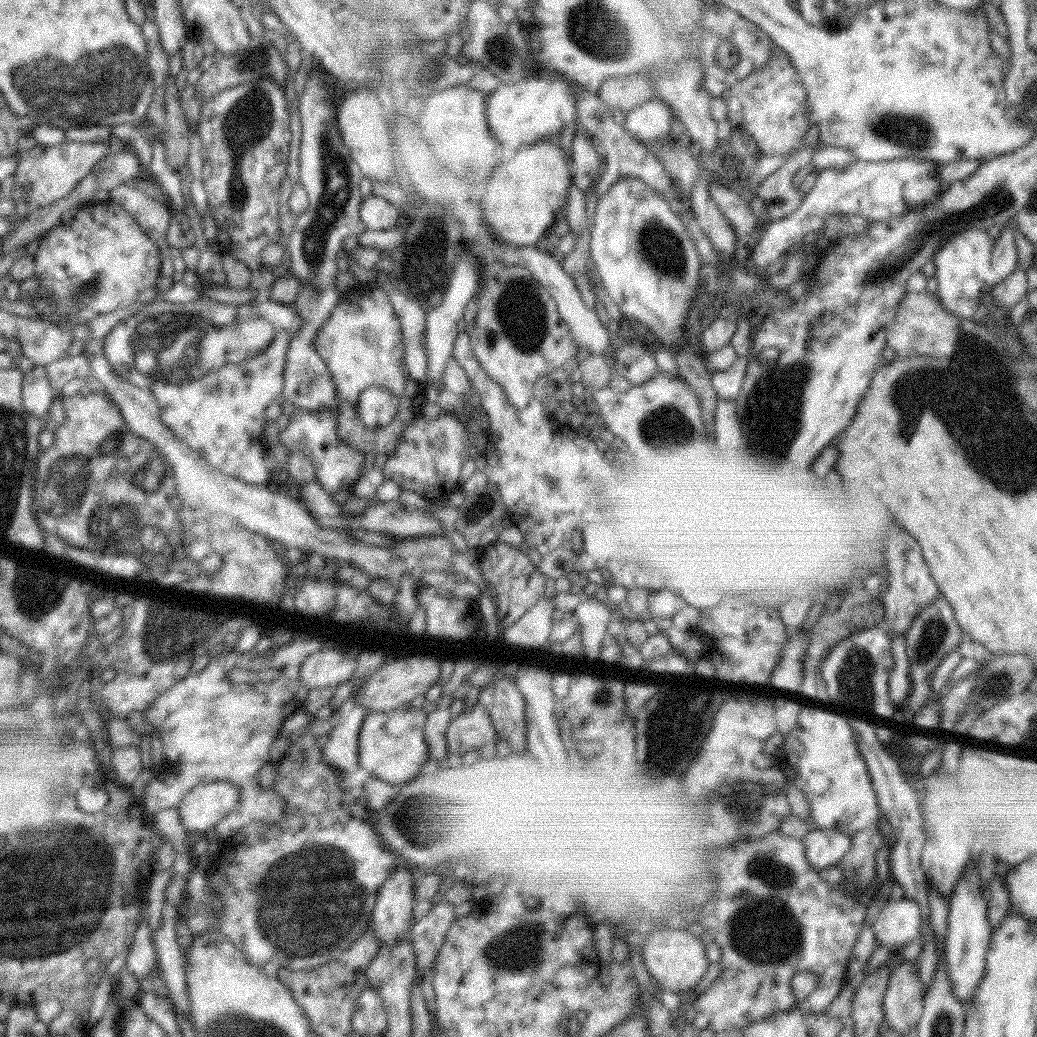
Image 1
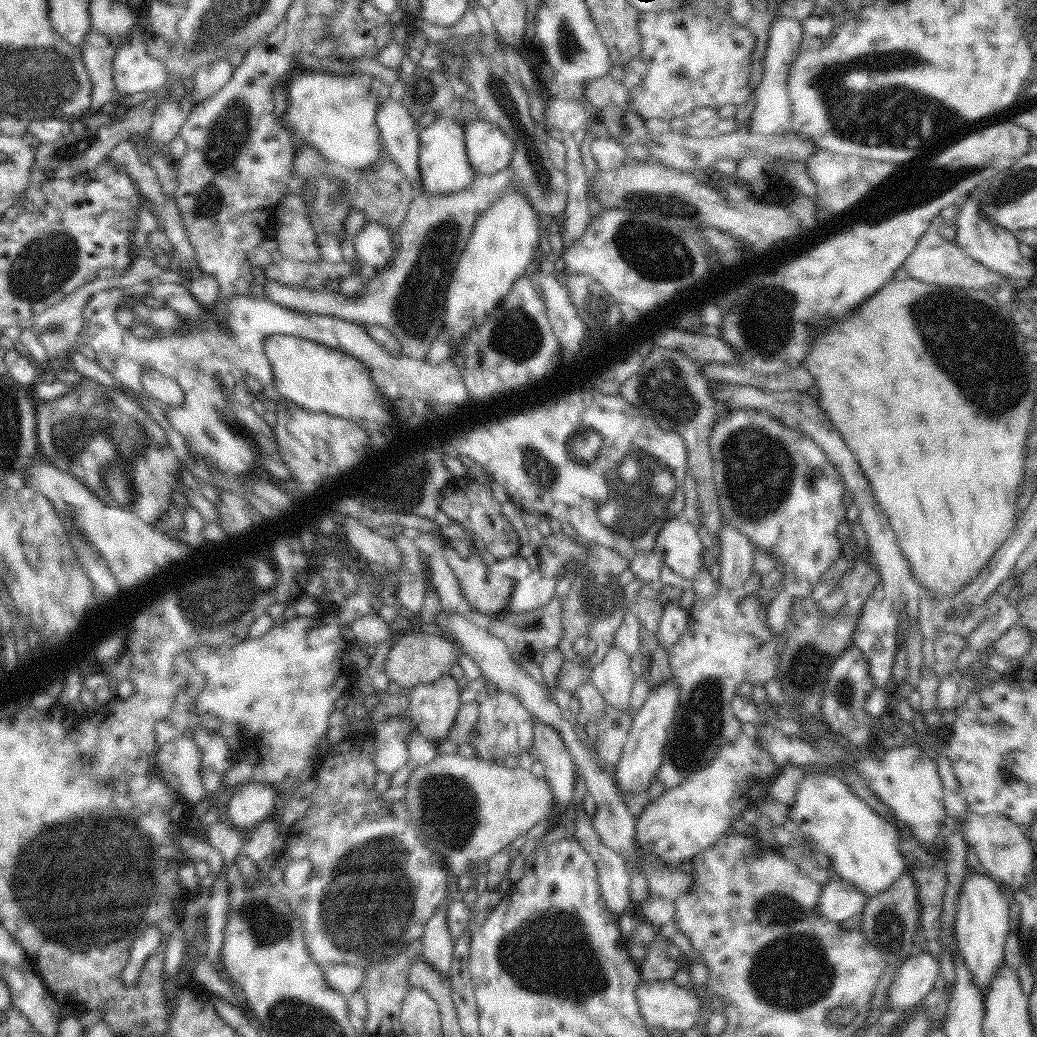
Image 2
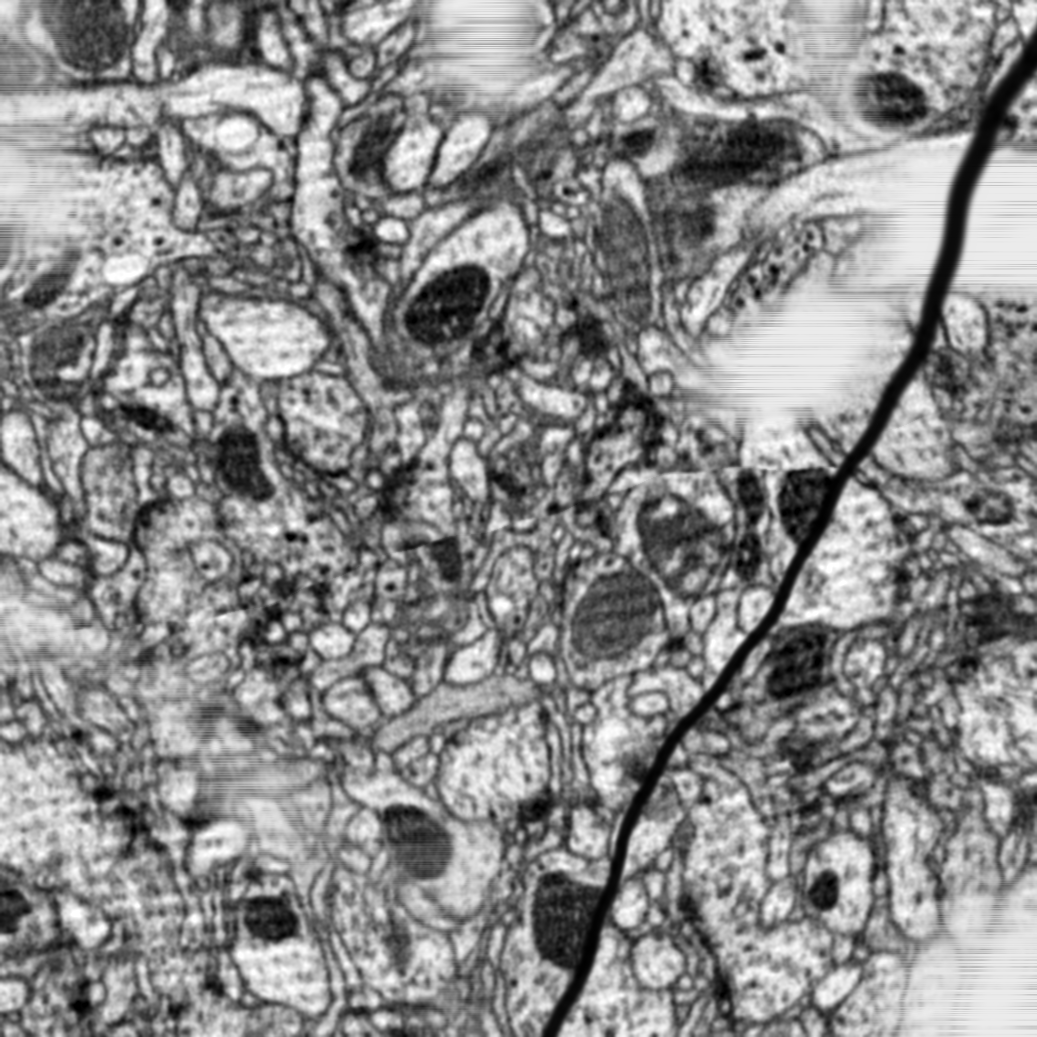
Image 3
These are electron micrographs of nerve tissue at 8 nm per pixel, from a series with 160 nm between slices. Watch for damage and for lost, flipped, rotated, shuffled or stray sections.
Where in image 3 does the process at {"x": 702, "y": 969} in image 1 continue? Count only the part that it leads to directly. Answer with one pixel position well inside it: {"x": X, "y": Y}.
{"x": 659, "y": 963}

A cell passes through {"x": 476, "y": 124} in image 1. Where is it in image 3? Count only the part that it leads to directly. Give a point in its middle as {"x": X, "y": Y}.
{"x": 407, "y": 166}

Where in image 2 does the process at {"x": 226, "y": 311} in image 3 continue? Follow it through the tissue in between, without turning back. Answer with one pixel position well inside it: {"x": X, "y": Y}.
{"x": 310, "y": 376}

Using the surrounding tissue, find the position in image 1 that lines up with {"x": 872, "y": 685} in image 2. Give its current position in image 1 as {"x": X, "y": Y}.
{"x": 893, "y": 689}

